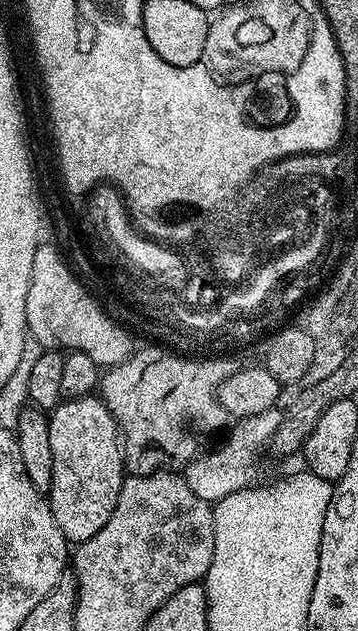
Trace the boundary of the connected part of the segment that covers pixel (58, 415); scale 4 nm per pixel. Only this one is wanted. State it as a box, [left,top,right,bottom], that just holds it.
[47,396,127,544]

